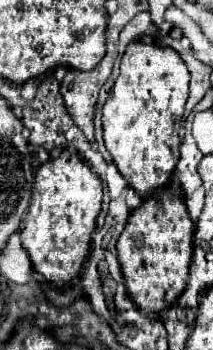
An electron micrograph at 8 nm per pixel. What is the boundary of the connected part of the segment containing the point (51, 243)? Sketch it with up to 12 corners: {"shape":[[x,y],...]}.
{"shape":[[61,149],[35,171],[21,241],[59,287],[79,275],[101,179]]}

